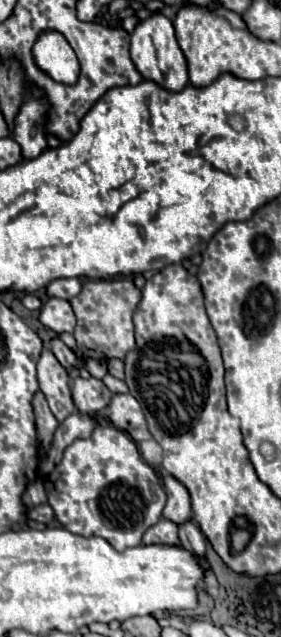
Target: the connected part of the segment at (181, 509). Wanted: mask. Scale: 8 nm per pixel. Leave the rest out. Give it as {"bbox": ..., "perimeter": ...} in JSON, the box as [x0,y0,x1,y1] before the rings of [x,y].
{"bbox":[162,476,192,524],"perimeter":[[[172,476],[164,478],[164,488],[168,494],[166,508],[162,512],[162,518],[172,520],[174,524],[184,524],[192,520],[192,506],[190,506],[190,496],[188,490]]]}

